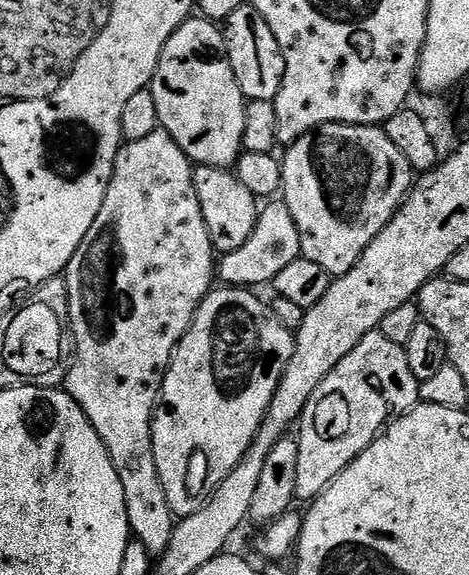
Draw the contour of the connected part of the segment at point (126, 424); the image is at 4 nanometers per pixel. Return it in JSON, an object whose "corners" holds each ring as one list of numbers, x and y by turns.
{"corners":[[159,128,146,139,129,141,121,144,120,153,114,163,112,178,106,191,106,199,102,199,102,211,94,219,90,231,86,231,86,239,74,251,74,259,70,259,67,269,62,274,66,295,68,296,68,311,66,325,70,330,70,345,76,348,76,354,71,354,70,364,66,369,63,388,82,407,86,419,98,431,102,443,108,449,110,459,114,463,114,471,118,471,118,479,122,479,122,495,126,495,126,511,128,512,128,528,131,536,146,547,146,551,153,555,159,555,166,551,170,543,170,535,174,524,174,514,171,507,166,503,166,491,162,491,162,479,158,479,158,463,154,463,154,447,152,446,152,413,156,410,156,403,160,400,160,384,168,370,168,364,172,362,172,353,176,350,176,344,182,339,182,335,190,327,198,307,204,302,205,297,214,288,214,278,218,273,218,257,212,248,210,231,206,231,206,221,202,219,202,205,198,203,198,191,194,191,194,177,192,170,194,164,174,143,174,139,165,129]]}

